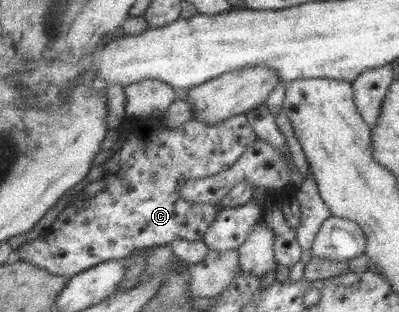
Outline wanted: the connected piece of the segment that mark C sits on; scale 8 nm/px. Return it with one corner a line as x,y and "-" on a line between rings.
244,114
231,116
211,125
204,123
204,121
200,121
200,119
192,118
176,127
164,127
164,123
160,121
160,116
153,119
150,117
139,117
138,120
132,120
132,118
128,118
128,115
126,115
126,118
122,120
122,128
126,128
126,130
128,130
128,134
126,134
126,137
123,138
124,142
120,146
120,149
116,152
110,152
110,156
105,160
106,163
104,163
103,177
101,178
101,180
104,180
104,189
88,197
88,199
86,199
86,201
82,201
81,204
69,206
67,210
59,212
53,223
48,227
48,229
42,232
41,235
31,240
31,242
28,242
28,244
24,243
21,246
18,246
18,248
16,248
16,252
18,252
18,258
20,258
20,260
32,262
34,266
46,269
46,271
50,274
68,278
72,275
78,274
79,272
88,270
88,268
92,268
93,266
96,266
96,264
104,262
105,260
124,260
126,256
132,255
139,249
170,244
172,240
178,240
179,238
183,238
188,242
193,240
201,240
202,236
205,236
208,224
214,220
214,216
216,216
220,208
235,208
236,206
247,204
250,198
253,197
252,185
250,185
248,181
234,183
230,191
228,191
228,193
226,193
222,198
218,199
218,201
214,204
195,204
195,202
182,199
182,197
178,196
176,190
174,190
178,182
182,183
184,180
203,179
207,176
214,176
216,172
220,172
220,170
224,170
234,164
236,158
244,152
244,148
248,148
248,145
252,144
252,141
257,139
256,133
254,133
254,131
252,131
252,127
248,125
248,121
246,120
246,117
244,117

